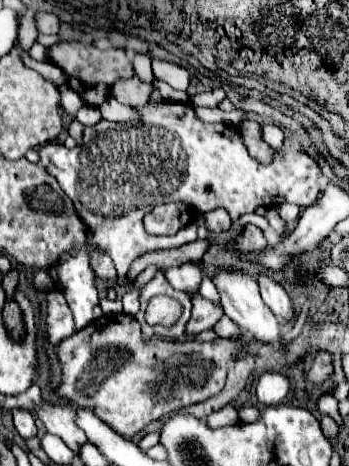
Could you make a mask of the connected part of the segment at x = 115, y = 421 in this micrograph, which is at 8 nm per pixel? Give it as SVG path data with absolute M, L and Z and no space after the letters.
M124 313L92 321L74 335L62 339L56 349L62 367L62 379L56 389L58 397L72 407L90 407L102 421L126 437L134 437L148 423L172 411L220 393L226 381L226 363L234 359L242 347L238 339L216 339L206 343L196 339L170 341L152 337L144 343L138 321Z

